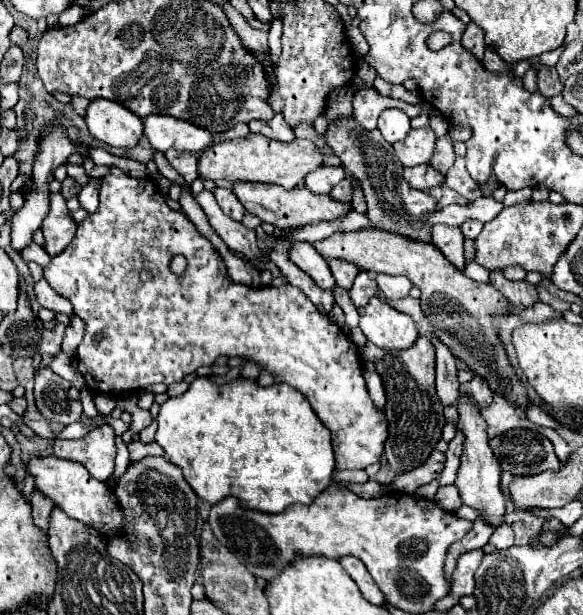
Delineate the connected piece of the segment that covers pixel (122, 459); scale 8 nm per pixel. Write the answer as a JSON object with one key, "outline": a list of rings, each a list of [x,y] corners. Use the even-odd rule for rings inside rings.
{"outline":[[[116,436],[116,446],[118,446],[118,456],[116,456],[116,474],[114,474],[114,478],[120,478],[126,472],[126,468],[130,464],[130,458],[128,458],[128,448],[124,446],[120,436]]]}

